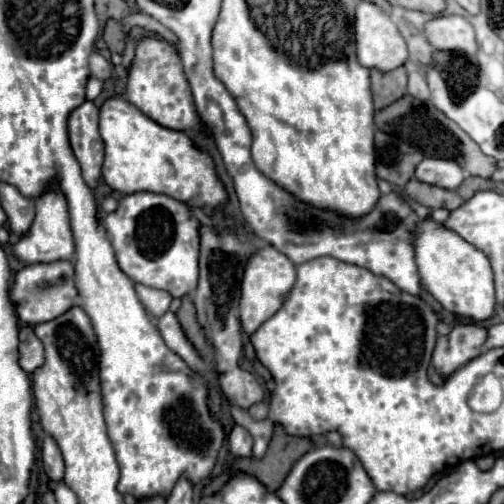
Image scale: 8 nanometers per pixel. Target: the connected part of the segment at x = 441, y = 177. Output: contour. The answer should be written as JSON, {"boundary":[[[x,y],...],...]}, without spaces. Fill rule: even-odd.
{"boundary":[[[433,157],[423,159],[415,171],[415,179],[443,189],[457,189],[469,177],[472,177],[471,173],[459,167],[455,161],[433,159]]]}

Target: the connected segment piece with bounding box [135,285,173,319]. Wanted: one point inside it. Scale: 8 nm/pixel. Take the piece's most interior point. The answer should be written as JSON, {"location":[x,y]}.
{"location":[156,302]}

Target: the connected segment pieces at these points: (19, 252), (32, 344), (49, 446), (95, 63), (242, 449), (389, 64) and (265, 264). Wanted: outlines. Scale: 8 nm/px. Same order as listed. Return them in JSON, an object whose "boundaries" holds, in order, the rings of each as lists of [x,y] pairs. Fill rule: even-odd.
{"boundaries":[[[[49,189],[43,193],[39,199],[35,199],[35,219],[27,231],[27,235],[20,238],[17,243],[13,243],[13,255],[27,265],[33,263],[55,263],[55,261],[71,261],[75,257],[75,245],[73,245],[73,235],[69,227],[69,213],[65,207],[65,197]]],[[[21,327],[19,331],[19,365],[25,373],[33,373],[43,363],[43,347],[33,327]]],[[[45,437],[43,441],[43,469],[49,475],[51,481],[59,483],[63,481],[63,457],[57,447],[57,443],[51,437]]],[[[93,51],[89,57],[89,65],[91,65],[91,77],[107,81],[113,75],[113,65],[109,59],[105,59],[99,51]]],[[[235,425],[233,431],[229,433],[231,453],[237,455],[237,457],[249,457],[251,455],[251,445],[253,445],[253,439],[251,439],[249,431],[245,431],[241,425]]],[[[361,1],[357,5],[357,19],[355,19],[355,43],[357,43],[357,59],[367,69],[379,69],[379,71],[393,71],[409,61],[409,51],[403,35],[399,33],[397,25],[391,21],[391,17],[377,5],[369,1]]],[[[267,245],[249,257],[241,281],[241,301],[239,301],[241,325],[247,335],[253,335],[265,319],[277,313],[277,307],[281,307],[281,299],[285,299],[293,283],[295,283],[295,265],[289,261],[287,255],[279,253],[275,247]]]]}

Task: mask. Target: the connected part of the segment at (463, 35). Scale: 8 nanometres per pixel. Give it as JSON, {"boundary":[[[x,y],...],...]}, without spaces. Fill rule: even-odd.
{"boundary":[[[439,15],[425,25],[425,37],[437,51],[475,53],[475,31],[465,17]]]}

